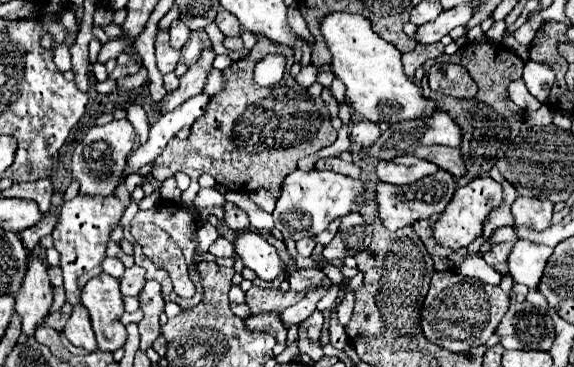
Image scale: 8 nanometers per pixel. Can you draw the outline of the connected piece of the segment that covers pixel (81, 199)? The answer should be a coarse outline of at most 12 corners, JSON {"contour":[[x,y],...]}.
{"contour":[[77,196],[53,228],[69,304],[77,278],[101,266],[125,206]]}

